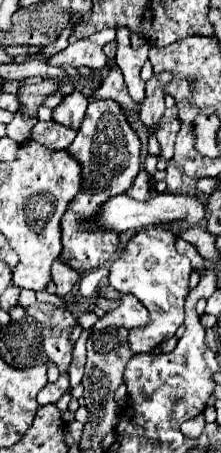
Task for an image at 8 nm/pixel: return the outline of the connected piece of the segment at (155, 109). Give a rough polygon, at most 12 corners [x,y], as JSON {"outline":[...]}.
{"outline":[[172,71],[154,73],[146,81],[140,119],[146,127],[164,115],[164,85]]}

